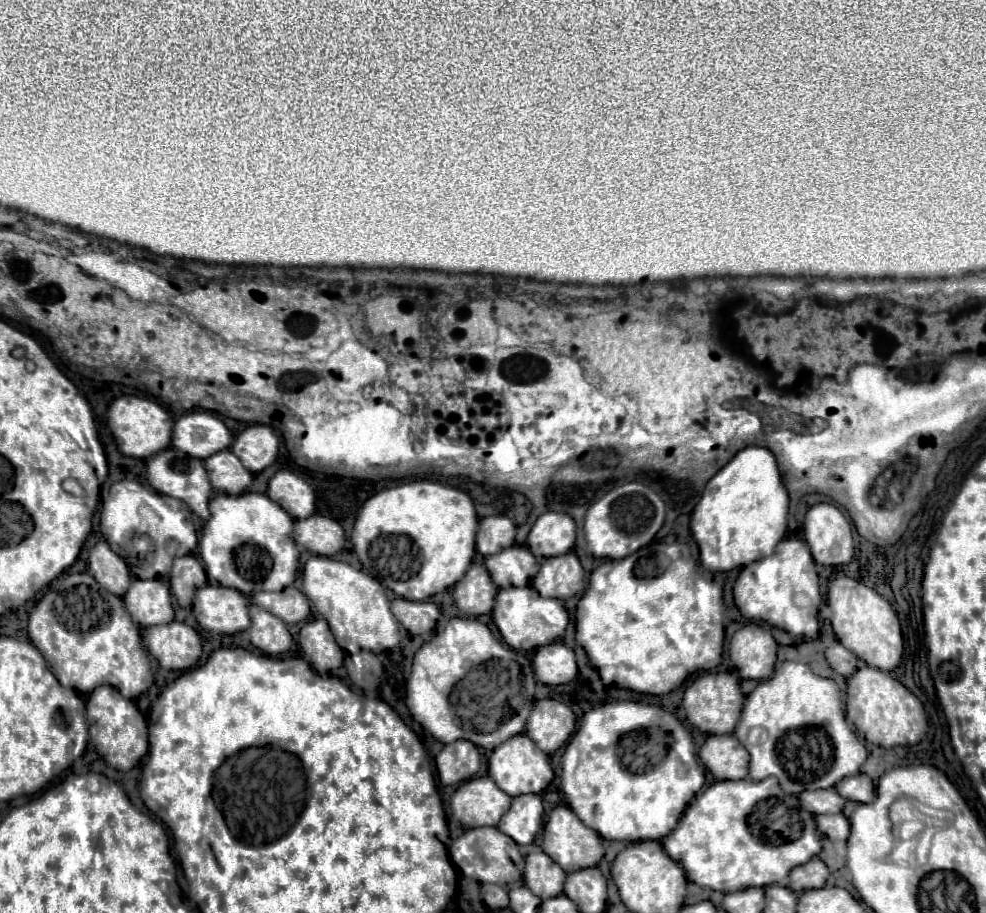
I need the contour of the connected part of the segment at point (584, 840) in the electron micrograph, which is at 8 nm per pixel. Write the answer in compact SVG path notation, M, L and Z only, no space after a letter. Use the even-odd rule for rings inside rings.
M559 805L549 813L549 819L545 825L545 835L543 835L543 851L551 859L557 859L557 863L561 863L561 867L565 867L565 873L579 871L585 867L597 867L599 861L603 859L601 837L597 835L597 831L585 827L581 823L581 819L577 819L577 815L573 815L573 811L567 805Z

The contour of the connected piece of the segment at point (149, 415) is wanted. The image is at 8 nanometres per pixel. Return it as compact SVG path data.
M123 395L115 399L109 407L107 413L107 423L111 427L111 433L115 437L115 443L119 445L119 451L127 457L137 457L137 459L149 459L169 447L171 443L171 429L173 429L173 419L171 415L157 405L155 401L137 397L137 395Z

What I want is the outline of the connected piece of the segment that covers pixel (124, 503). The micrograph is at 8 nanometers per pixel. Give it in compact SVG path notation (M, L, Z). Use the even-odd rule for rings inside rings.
M129 479L113 483L107 497L102 500L101 533L107 539L109 547L119 555L127 553L125 549L135 535L147 535L151 539L155 549L155 563L147 569L141 569L141 573L137 573L141 575L141 579L155 579L167 575L175 557L189 555L197 546L196 530L191 521L191 509L183 501L157 493Z

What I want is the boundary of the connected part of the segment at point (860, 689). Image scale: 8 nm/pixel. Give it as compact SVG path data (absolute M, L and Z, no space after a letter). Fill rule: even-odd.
M861 667L847 679L847 719L857 727L857 733L869 743L879 747L897 747L897 745L917 745L927 731L927 717L921 701L899 681L895 681L887 671Z

